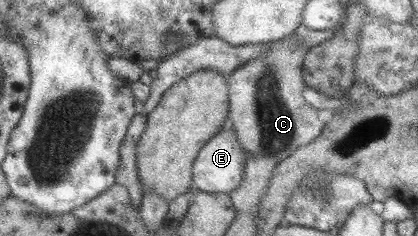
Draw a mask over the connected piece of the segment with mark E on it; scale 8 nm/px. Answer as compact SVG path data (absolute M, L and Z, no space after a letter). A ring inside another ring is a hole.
M226 119L222 128L200 147L192 165L192 185L199 192L207 194L229 194L235 191L242 178L242 163L246 160L242 147L236 142L232 132L231 122Z

